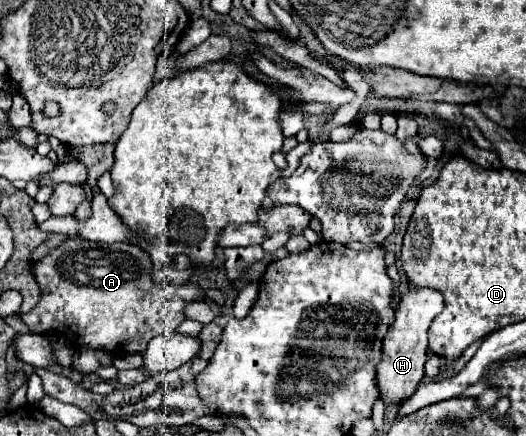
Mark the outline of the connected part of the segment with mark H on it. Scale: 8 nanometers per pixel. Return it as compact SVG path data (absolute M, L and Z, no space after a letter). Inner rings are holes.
M410 287L402 297L396 321L390 325L384 343L382 343L382 359L376 367L376 383L380 389L380 397L386 403L408 399L424 377L424 363L428 359L428 327L432 319L444 309L444 299L440 291L430 287Z

